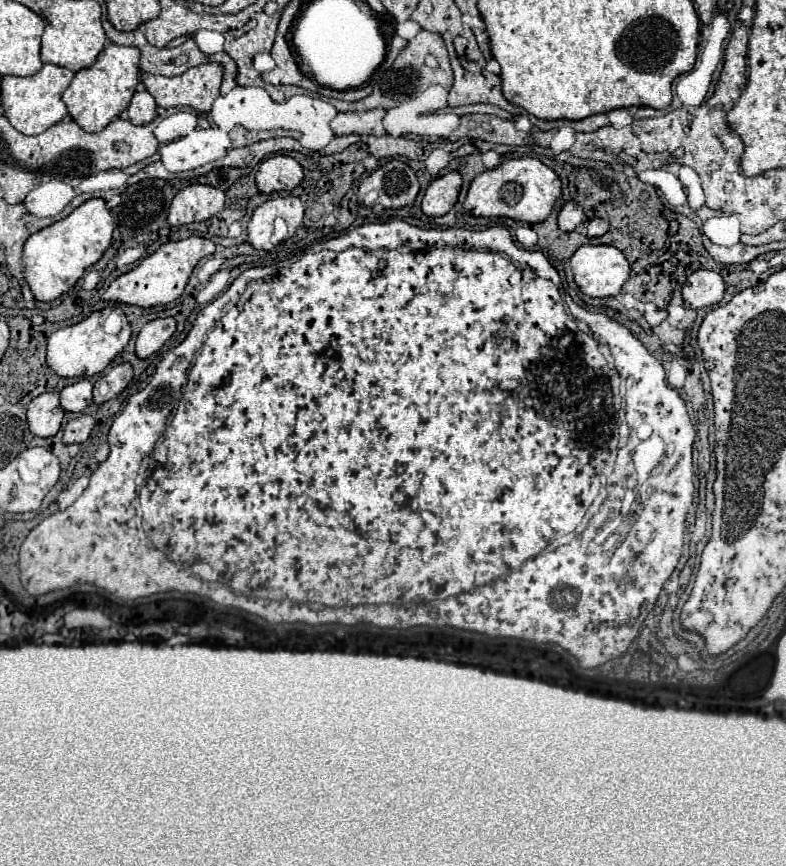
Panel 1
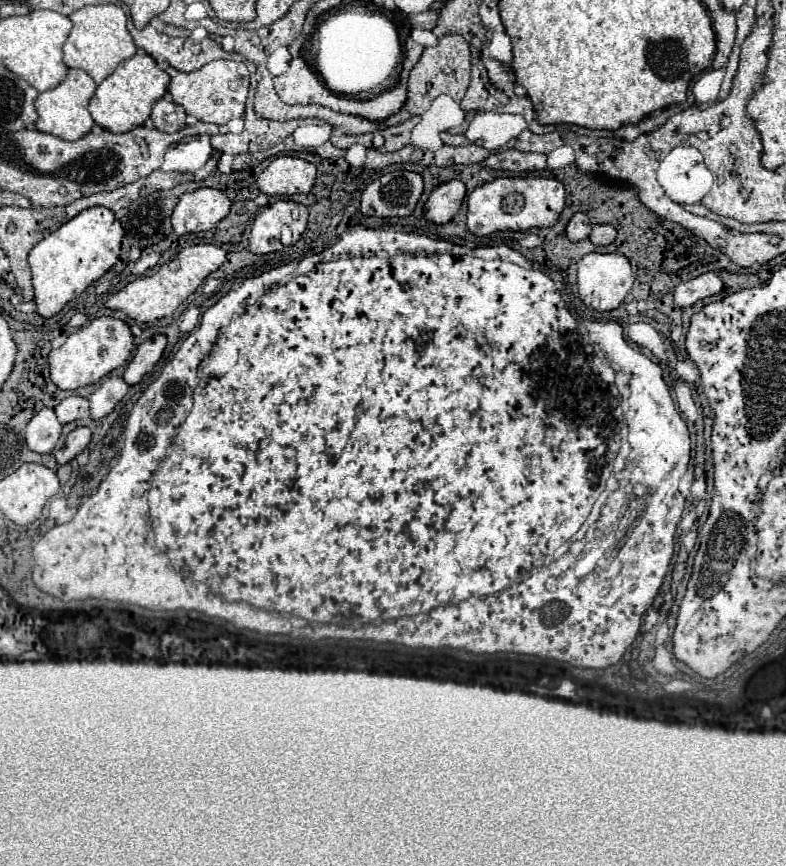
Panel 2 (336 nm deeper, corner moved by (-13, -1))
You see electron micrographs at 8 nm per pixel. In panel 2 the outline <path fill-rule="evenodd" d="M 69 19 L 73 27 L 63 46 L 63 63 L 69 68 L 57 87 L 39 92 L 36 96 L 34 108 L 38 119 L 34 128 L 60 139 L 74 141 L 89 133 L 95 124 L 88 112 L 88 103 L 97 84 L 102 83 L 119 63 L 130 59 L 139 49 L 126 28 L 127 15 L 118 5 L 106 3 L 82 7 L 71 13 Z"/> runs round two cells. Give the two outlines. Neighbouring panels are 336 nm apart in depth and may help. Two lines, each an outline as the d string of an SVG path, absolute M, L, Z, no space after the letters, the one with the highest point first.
M106 3L82 7L71 13L69 19L73 27L64 42L63 63L66 67L86 71L96 84L102 83L119 63L130 59L139 50L126 28L127 15L118 5Z
M68 68L64 80L49 91L39 92L34 100L34 108L38 114L34 128L42 133L54 135L60 139L74 141L89 133L94 126L94 119L88 112L88 103L96 90L96 82L82 69Z

